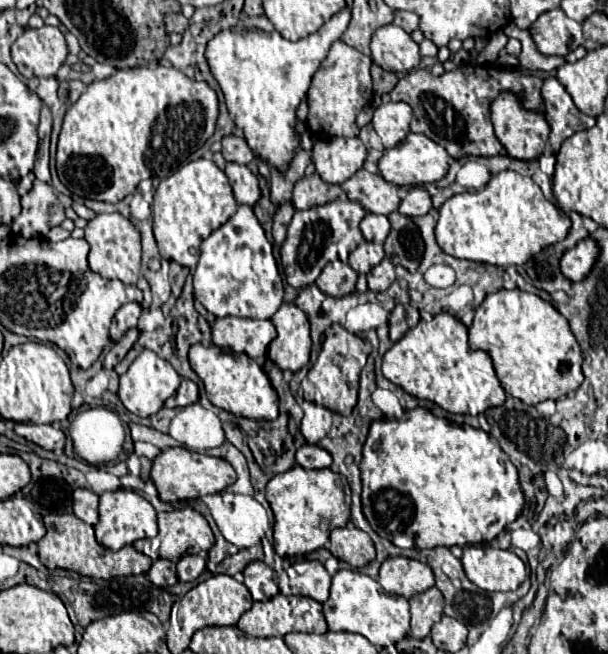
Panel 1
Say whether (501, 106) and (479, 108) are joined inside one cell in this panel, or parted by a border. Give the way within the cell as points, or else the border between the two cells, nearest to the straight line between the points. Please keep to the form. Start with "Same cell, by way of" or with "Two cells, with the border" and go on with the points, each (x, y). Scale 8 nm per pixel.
Two cells, with the border (505, 154), (503, 145), (495, 136), (491, 122), (489, 112), (491, 102), (501, 92), (511, 91), (522, 96), (522, 103), (525, 108), (544, 111)

